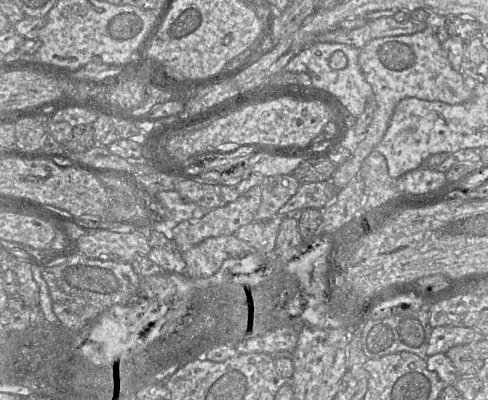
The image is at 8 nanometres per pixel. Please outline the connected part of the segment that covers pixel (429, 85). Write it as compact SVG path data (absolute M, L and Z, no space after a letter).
M432 17L431 21L426 23L427 27L420 32L376 38L359 50L359 64L365 79L373 89L376 108L364 139L357 144L350 158L337 166L331 178L337 190L358 177L363 161L381 142L394 109L401 100L415 97L455 105L470 99L471 90L465 84L464 74L452 68L441 43L433 35Z

